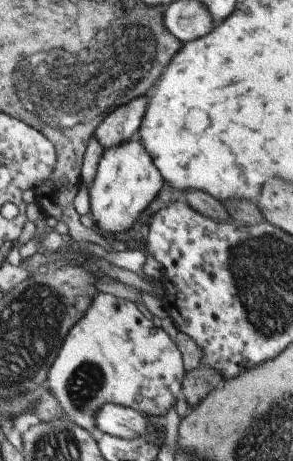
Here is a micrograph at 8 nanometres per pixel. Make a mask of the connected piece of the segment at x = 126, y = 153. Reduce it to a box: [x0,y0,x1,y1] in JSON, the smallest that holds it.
[89,136,163,234]

